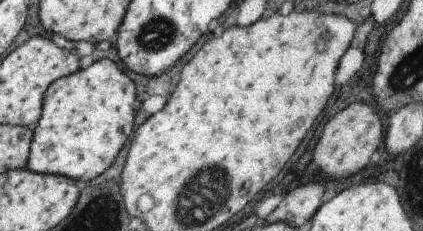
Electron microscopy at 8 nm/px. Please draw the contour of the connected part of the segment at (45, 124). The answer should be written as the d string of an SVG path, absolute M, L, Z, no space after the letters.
M100 59L98 61L93 61L89 68L81 70L81 72L77 70L75 74L70 74L53 81L44 92L39 111L39 118L33 126L32 139L29 143L28 159L26 162L27 170L33 173L39 173L40 175L61 175L75 181L79 186L81 183L87 182L87 180L91 180L91 178L95 178L95 176L99 176L105 168L109 168L109 164L115 160L115 156L119 154L121 147L127 145L127 136L129 136L129 134L131 135L133 117L136 114L133 106L135 103L134 98L135 86L133 85L133 82L131 82L121 70L117 70L117 66L110 60Z

